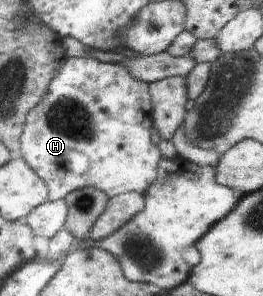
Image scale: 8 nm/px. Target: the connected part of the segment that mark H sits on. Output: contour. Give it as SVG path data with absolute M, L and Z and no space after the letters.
M66 57L56 76L49 82L47 94L42 98L40 104L28 114L24 132L21 134L20 156L48 184L50 201L63 199L75 190L86 187L97 188L110 197L122 193L144 194L145 190L156 180L156 168L158 168L160 160L160 152L158 152L156 144L152 142L152 109L149 83L134 78L126 65L105 63L91 57Z

